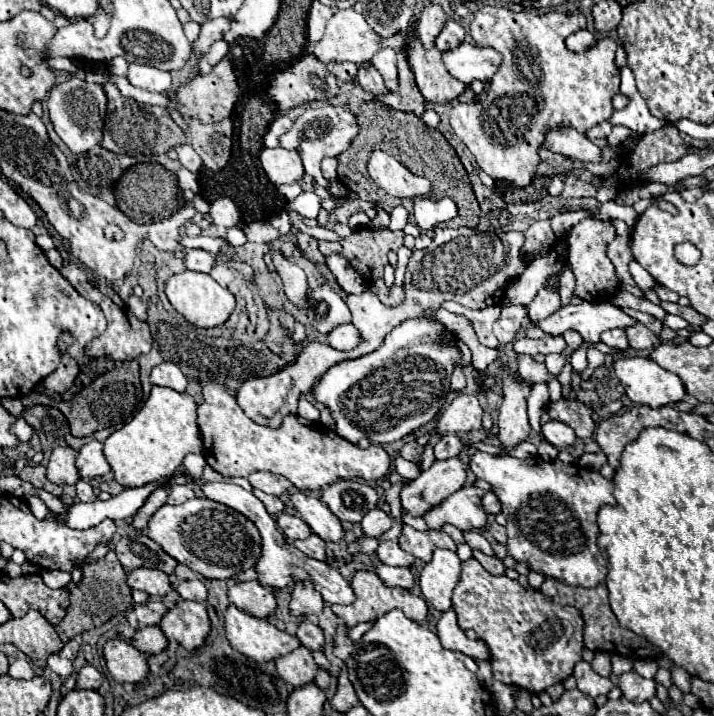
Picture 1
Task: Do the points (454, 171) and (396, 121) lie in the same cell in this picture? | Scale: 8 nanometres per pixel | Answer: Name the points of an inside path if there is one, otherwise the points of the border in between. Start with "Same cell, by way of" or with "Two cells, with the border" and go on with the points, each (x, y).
Same cell, by way of (421, 149)

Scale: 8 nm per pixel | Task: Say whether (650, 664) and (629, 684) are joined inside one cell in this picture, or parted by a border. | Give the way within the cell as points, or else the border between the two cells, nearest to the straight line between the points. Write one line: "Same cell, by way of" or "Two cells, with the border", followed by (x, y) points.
Two cells, with the border (633, 670), (635, 670), (635, 672), (637, 672), (637, 674), (640, 674), (643, 678), (647, 678), (647, 680), (654, 680)

